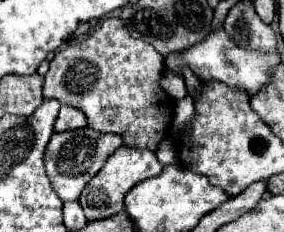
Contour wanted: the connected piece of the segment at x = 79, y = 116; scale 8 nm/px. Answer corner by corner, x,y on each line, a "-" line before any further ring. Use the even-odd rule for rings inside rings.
60,107
60,115
54,123
54,131
68,131
68,129
80,129
86,125
86,115
76,107

